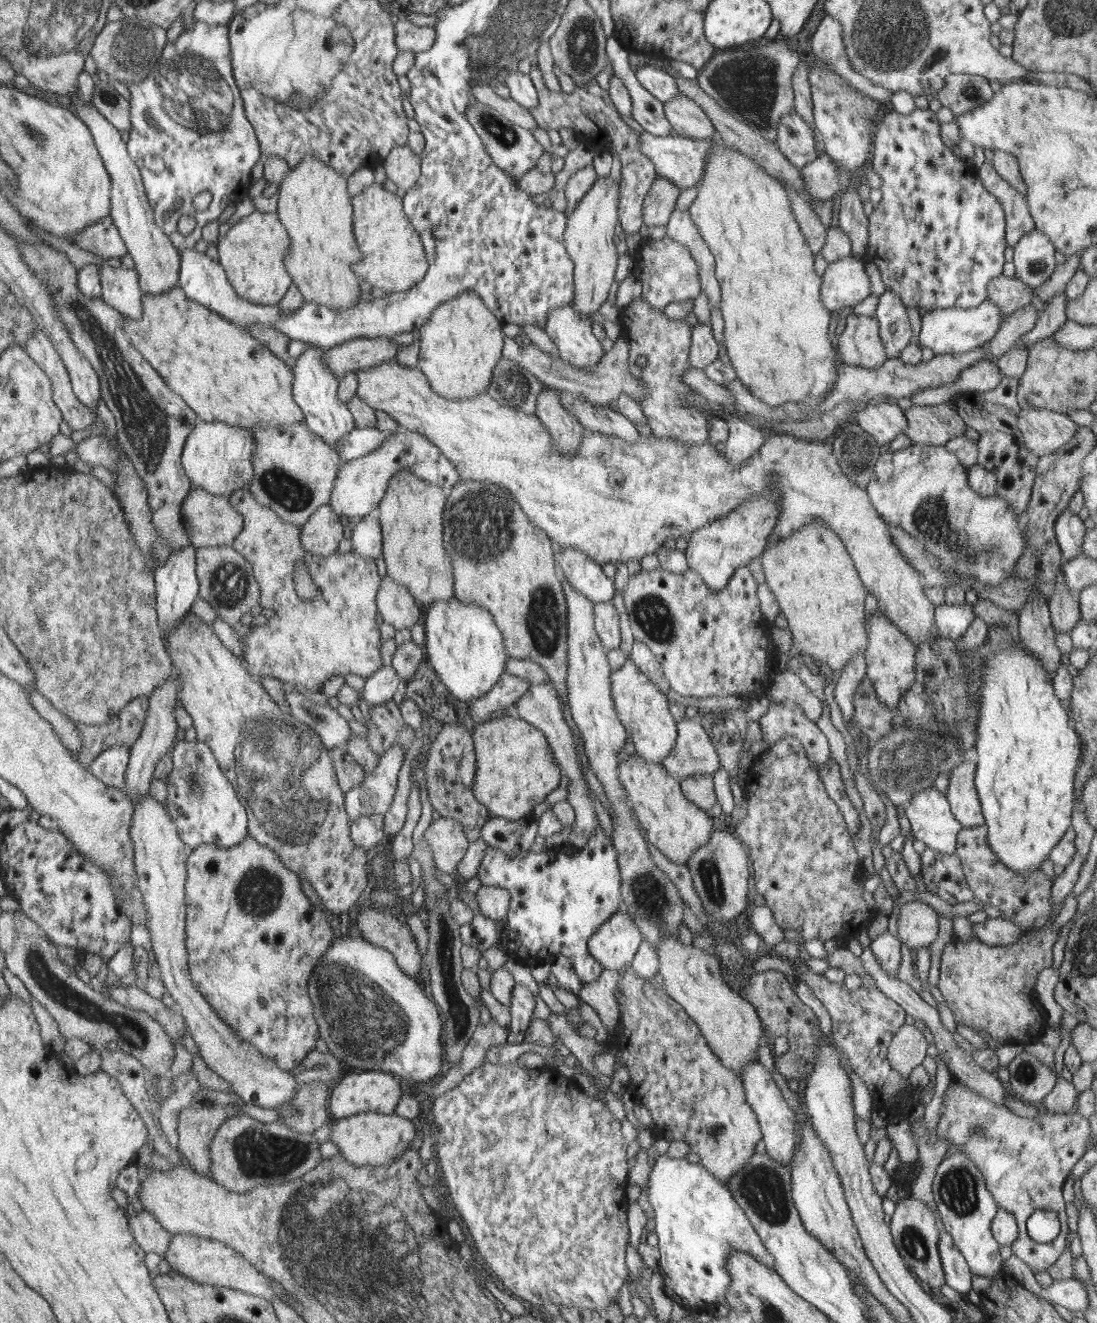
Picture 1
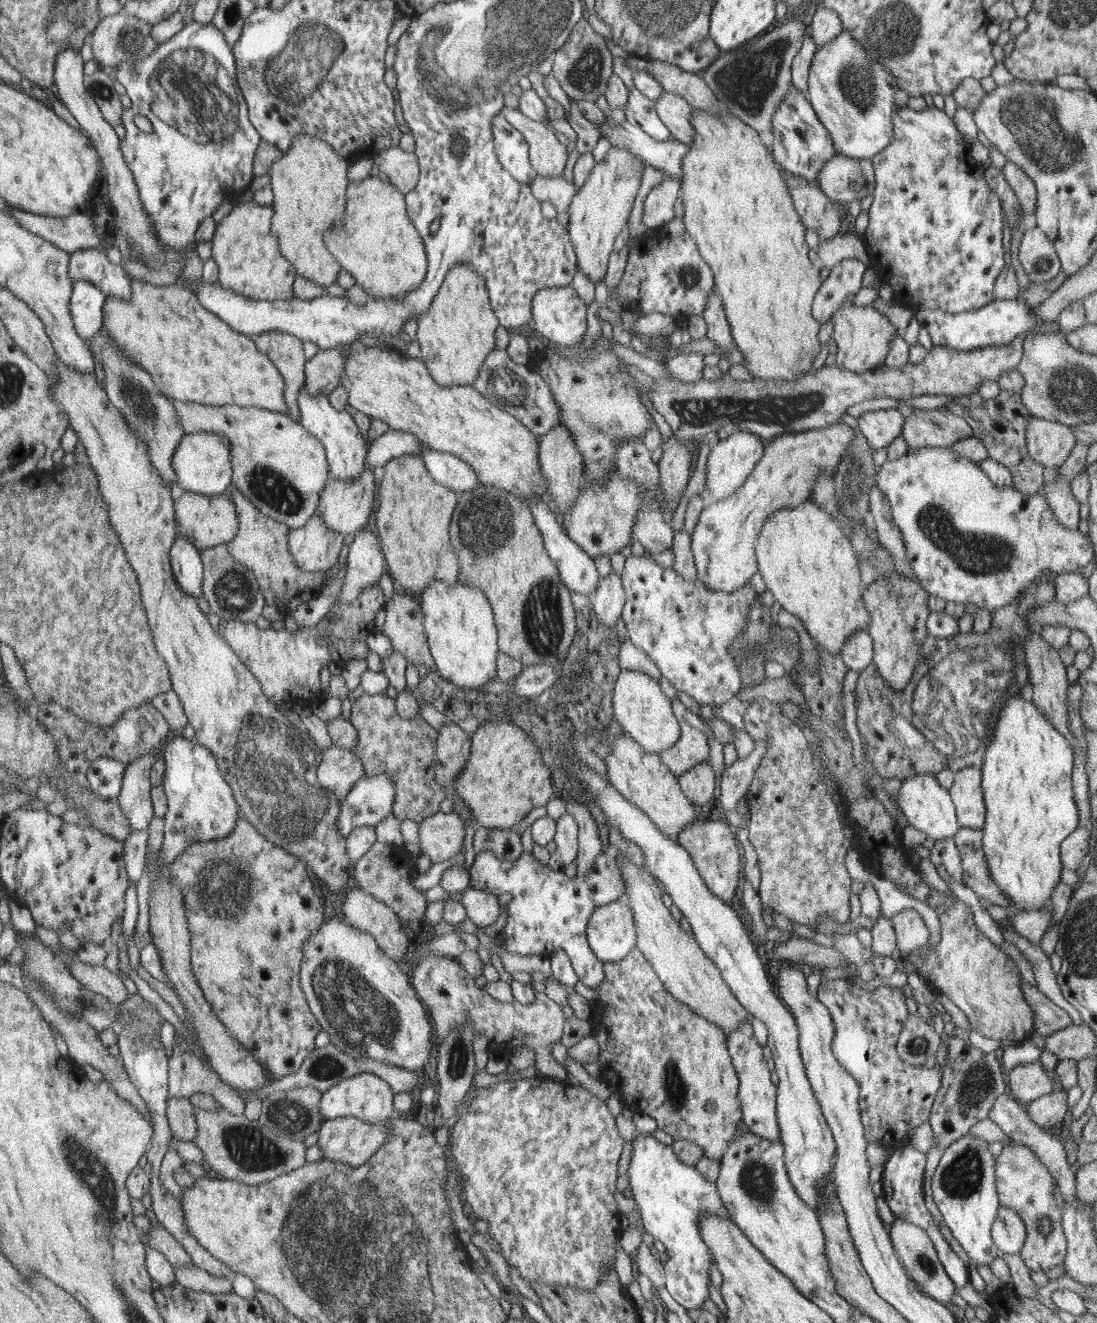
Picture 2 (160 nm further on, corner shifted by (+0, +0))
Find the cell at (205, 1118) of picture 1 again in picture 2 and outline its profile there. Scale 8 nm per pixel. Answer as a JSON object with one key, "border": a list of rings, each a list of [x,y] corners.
{"border":[[[166,1097],[168,1127],[172,1136],[183,1142],[191,1142],[195,1138],[196,1122],[192,1108],[186,1098]]]}

